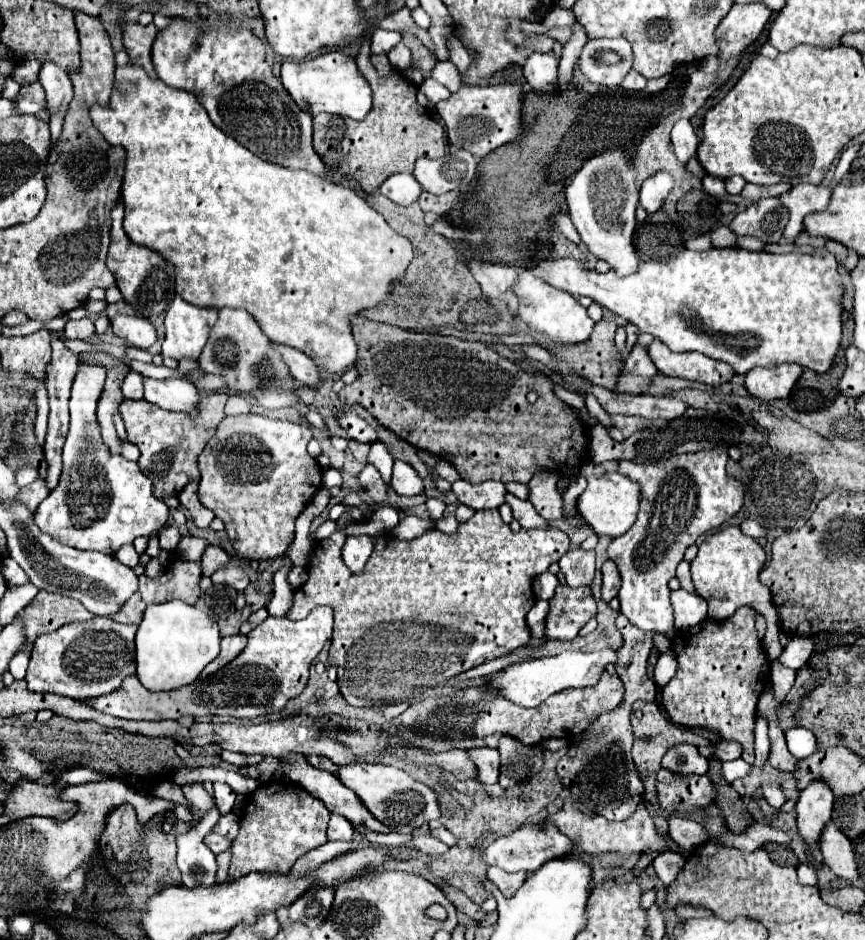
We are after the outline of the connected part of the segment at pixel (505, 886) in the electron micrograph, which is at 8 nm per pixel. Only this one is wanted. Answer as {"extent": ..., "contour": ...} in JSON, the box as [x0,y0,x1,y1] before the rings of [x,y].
{"extent":[486,867,526,897],"contour":[[[488,867],[486,877],[502,891],[504,897],[512,897],[516,893],[516,889],[526,881],[526,873],[524,871],[506,873],[500,867]]]}

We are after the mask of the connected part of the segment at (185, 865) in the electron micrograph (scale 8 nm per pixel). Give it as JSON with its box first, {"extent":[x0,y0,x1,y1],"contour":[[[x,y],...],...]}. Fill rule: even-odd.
{"extent":[176,805,220,889],"contour":[[[214,805],[195,828],[190,829],[186,835],[178,837],[176,865],[182,875],[182,885],[188,889],[214,885],[214,875],[218,867],[216,867],[214,853],[204,845],[202,835],[206,835],[206,831],[213,829],[220,816],[220,812]]]}

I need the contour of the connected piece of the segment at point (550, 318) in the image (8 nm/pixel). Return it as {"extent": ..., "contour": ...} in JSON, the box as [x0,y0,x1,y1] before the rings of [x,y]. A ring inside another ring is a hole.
{"extent":[514,269,594,345],"contour":[[[520,269],[518,275],[520,277],[518,277],[518,283],[514,289],[516,295],[522,299],[522,307],[518,311],[518,317],[532,331],[550,337],[550,341],[558,343],[558,345],[576,345],[576,343],[582,343],[590,337],[594,321],[588,317],[586,309],[576,303],[576,299],[572,295],[550,287],[546,281],[534,277],[532,271],[528,271],[528,269]]]}

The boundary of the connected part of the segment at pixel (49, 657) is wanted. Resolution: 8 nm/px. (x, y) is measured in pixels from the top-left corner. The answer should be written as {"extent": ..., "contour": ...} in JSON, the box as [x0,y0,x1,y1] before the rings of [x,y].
{"extent":[26,617,136,699],"contour":[[[110,617],[74,621],[60,629],[40,635],[34,643],[26,673],[30,691],[50,691],[72,699],[96,699],[114,693],[122,681],[136,673],[134,635],[136,625],[124,625]]]}

